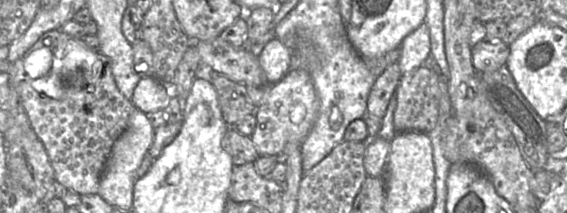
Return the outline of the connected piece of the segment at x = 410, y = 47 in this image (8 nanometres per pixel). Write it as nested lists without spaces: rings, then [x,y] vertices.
[[[424,22],[408,34],[401,43],[401,56],[398,60],[401,75],[422,66],[430,55],[430,35]]]

